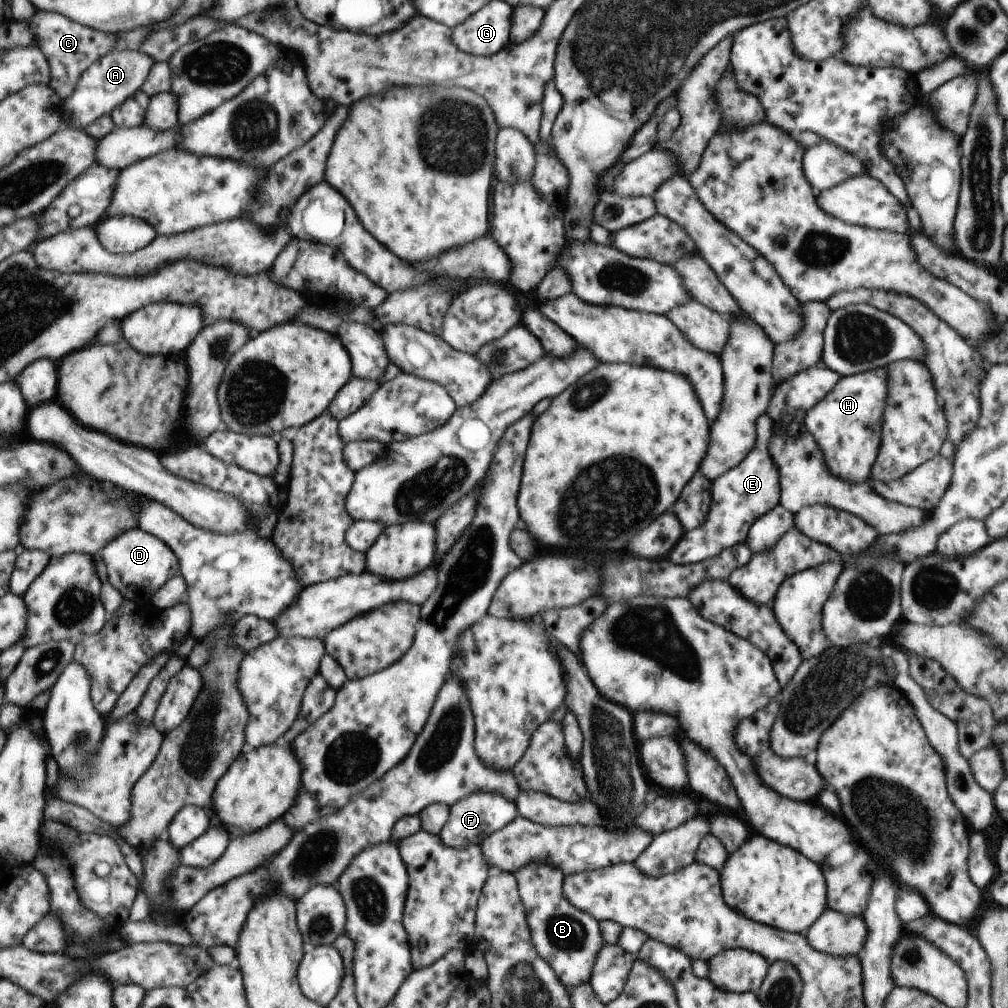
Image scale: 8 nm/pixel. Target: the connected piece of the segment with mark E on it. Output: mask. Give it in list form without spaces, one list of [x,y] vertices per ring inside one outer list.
[[[764,414],[756,420],[757,440],[754,448],[738,466],[711,481],[712,503],[706,520],[698,528],[682,534],[682,537],[676,542],[676,546],[666,557],[670,562],[676,565],[698,563],[706,558],[718,556],[726,548],[743,544],[747,540],[752,524],[779,505],[780,472],[770,455],[770,438],[774,434],[773,426],[772,418],[768,414]]]

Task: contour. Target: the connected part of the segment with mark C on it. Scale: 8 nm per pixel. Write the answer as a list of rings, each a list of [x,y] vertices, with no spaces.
[[[38,10],[38,14],[34,14],[34,18],[30,18],[28,22],[30,22],[32,32],[36,36],[36,46],[42,50],[42,53],[49,60],[50,72],[53,73],[53,76],[50,76],[48,85],[57,92],[61,100],[70,98],[70,94],[76,88],[78,78],[82,77],[86,68],[102,59],[116,46],[114,34],[89,28],[66,18],[64,14],[58,14],[58,12],[54,14],[54,12]]]

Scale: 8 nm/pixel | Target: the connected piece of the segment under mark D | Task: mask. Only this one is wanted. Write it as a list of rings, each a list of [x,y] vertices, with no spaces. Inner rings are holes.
[[[138,528],[122,532],[122,536],[114,538],[102,548],[101,554],[109,584],[122,594],[123,600],[133,604],[137,604],[141,598],[154,597],[154,592],[158,592],[170,578],[180,574],[181,563],[175,553],[162,540]]]

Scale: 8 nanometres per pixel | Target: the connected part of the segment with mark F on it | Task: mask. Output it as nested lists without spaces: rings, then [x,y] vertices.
[[[474,792],[450,808],[448,821],[439,833],[440,840],[444,846],[450,846],[450,848],[466,848],[472,844],[482,845],[486,836],[501,830],[516,816],[518,816],[518,808],[514,802],[506,800],[506,796],[494,794],[494,792]]]

